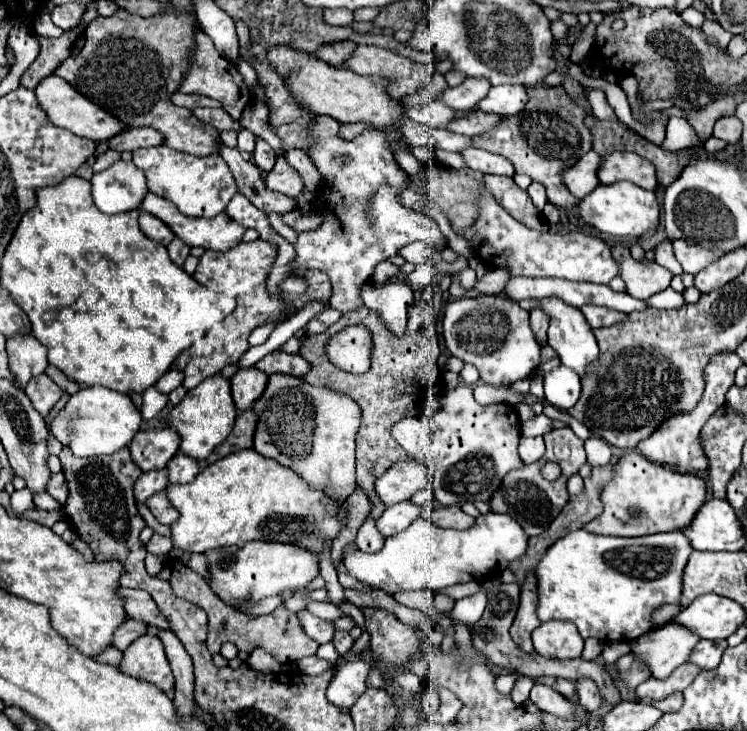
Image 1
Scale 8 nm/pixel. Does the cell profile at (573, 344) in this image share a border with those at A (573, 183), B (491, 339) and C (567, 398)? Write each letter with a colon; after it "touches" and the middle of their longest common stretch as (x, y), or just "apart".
A: apart
B: touches (522, 308)
C: touches (571, 369)

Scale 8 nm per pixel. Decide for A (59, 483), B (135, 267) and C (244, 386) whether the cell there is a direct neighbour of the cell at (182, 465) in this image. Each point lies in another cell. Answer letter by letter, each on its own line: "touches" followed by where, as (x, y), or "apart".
A: apart
B: apart
C: apart

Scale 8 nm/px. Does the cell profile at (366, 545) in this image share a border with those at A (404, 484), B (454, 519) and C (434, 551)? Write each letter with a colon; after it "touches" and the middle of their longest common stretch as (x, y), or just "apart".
A: apart
B: apart
C: touches (374, 552)

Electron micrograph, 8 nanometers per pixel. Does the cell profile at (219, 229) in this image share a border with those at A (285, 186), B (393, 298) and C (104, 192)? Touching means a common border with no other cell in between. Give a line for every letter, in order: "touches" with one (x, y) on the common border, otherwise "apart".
A: apart
B: apart
C: touches (143, 199)

